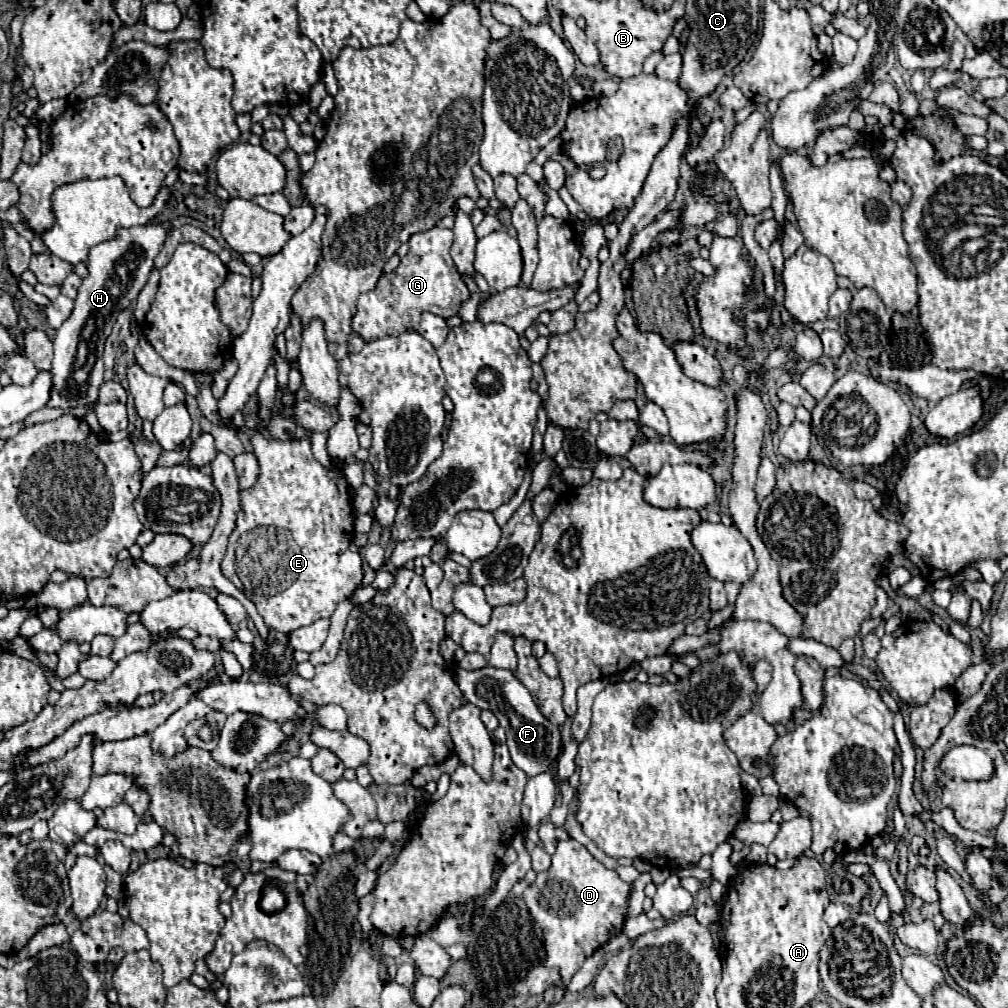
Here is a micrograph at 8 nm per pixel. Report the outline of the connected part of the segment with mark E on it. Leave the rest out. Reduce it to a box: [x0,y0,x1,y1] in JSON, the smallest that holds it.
[197,381,363,635]

